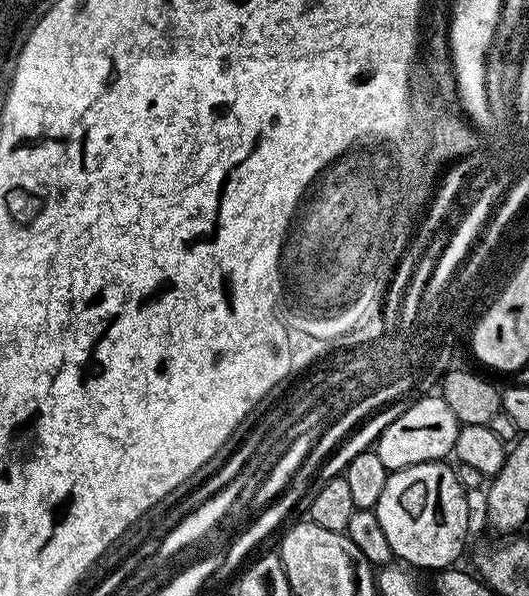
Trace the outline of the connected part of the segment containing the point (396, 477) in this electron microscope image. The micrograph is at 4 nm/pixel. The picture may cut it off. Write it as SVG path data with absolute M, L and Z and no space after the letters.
M444 461L391 470L375 511L393 554L405 566L417 570L439 571L455 566L468 537L468 497L462 483L458 483L456 469Z

